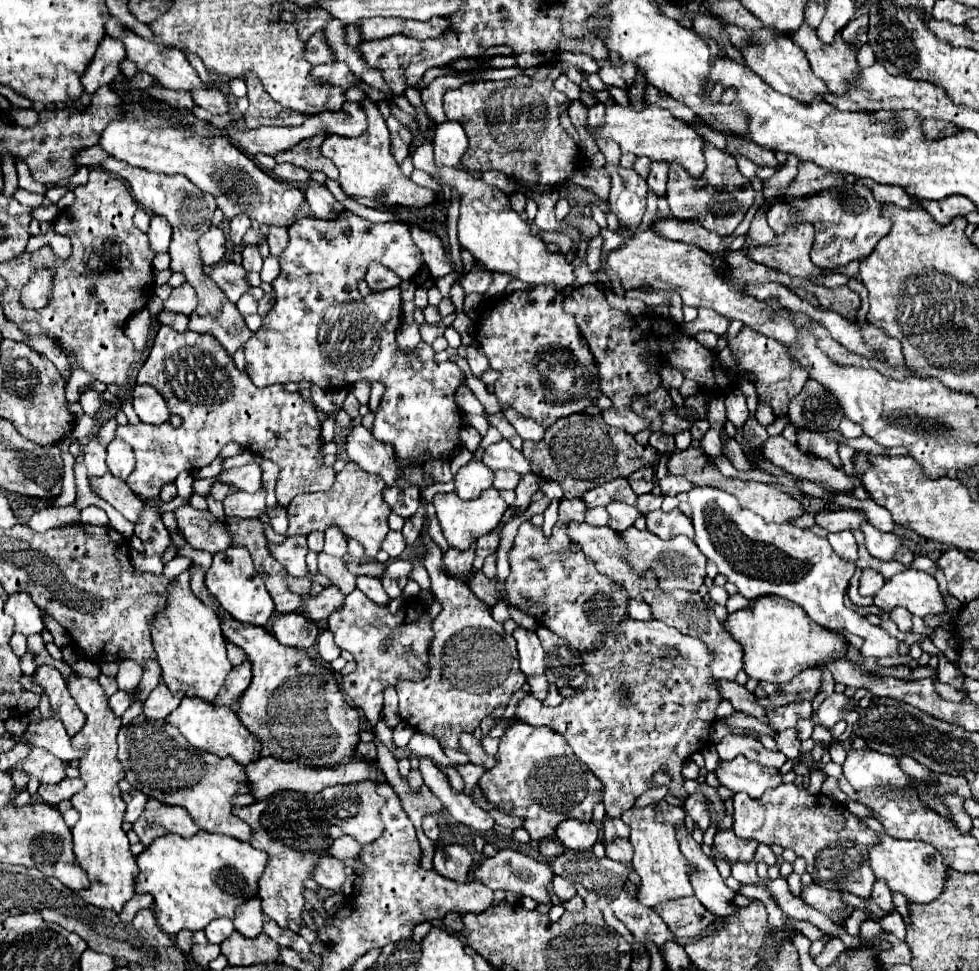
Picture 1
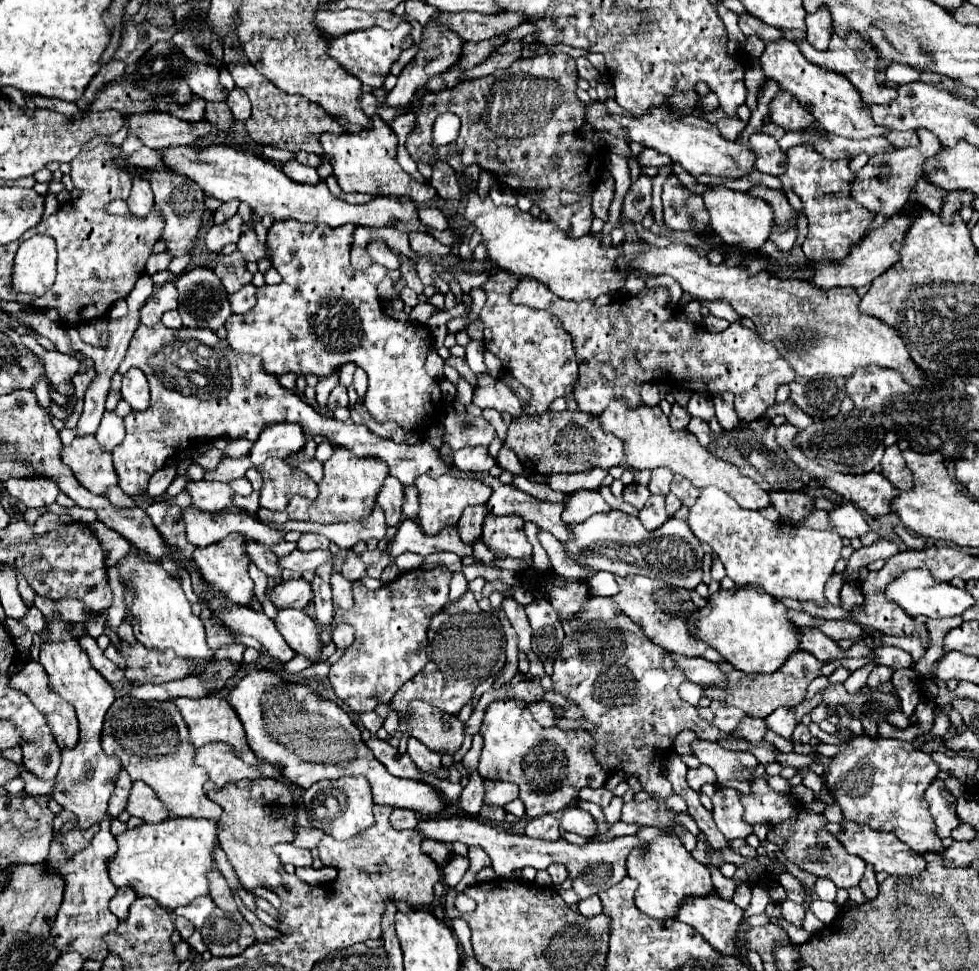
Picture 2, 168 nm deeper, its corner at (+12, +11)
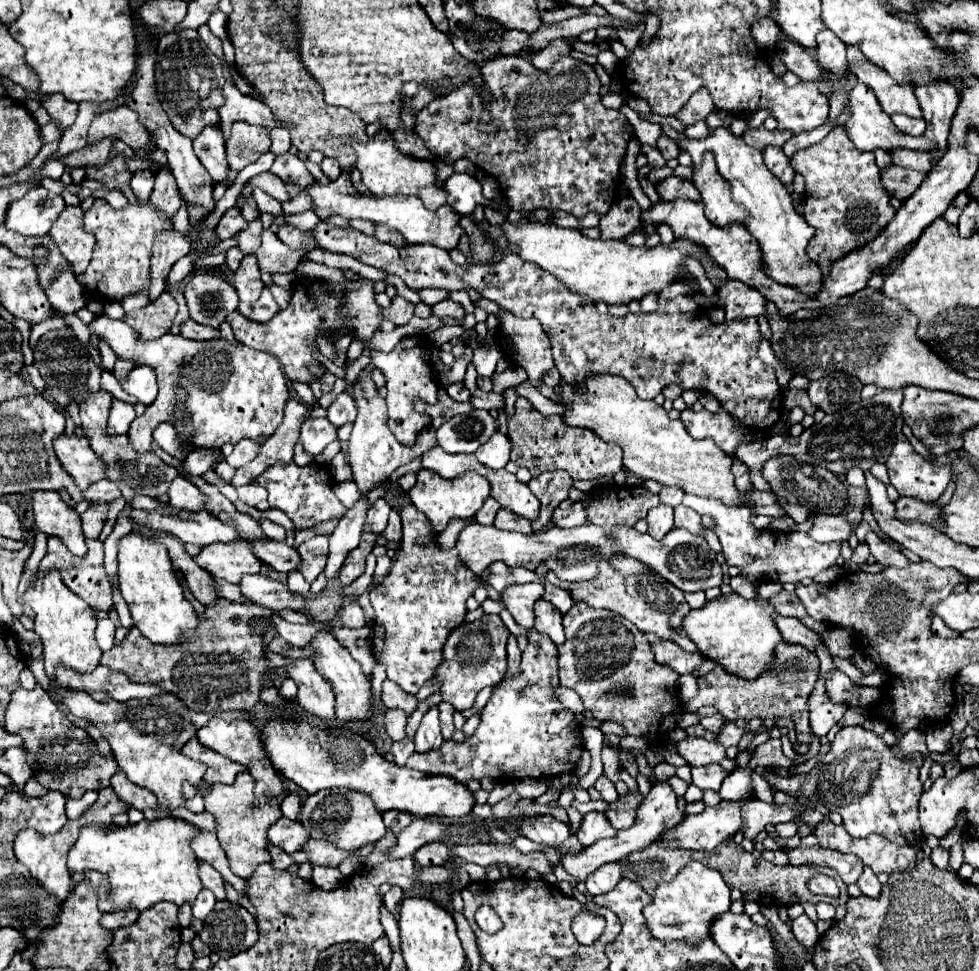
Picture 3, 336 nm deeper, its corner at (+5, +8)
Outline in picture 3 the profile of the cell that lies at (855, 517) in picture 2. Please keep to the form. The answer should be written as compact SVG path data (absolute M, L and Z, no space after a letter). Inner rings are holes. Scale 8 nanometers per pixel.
M809 514L813 518L813 526L809 536L817 542L833 542L847 540L853 534L853 528L847 524L845 516L827 516L827 514Z

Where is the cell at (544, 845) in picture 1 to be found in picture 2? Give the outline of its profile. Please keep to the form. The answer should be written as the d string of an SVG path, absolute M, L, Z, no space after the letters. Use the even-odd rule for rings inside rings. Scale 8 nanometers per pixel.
M554 815L550 817L536 817L530 819L524 831L528 837L536 837L536 839L548 839L554 841L560 837L560 829L558 829L558 819Z

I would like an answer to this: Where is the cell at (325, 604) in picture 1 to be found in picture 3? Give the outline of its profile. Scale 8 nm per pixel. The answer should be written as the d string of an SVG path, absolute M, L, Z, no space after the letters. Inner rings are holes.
M249 574L241 578L241 594L251 600L257 606L267 606L271 610L289 608L289 610L301 610L305 604L303 594L291 594L289 588L281 582L275 582L263 574Z

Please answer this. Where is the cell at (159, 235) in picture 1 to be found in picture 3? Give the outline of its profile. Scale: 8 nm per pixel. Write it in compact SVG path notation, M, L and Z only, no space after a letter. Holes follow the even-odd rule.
M145 168L145 170L137 170L137 172L133 174L129 186L131 186L131 190L135 192L135 196L137 196L141 202L145 202L145 200L149 200L151 192L153 192L153 182L155 182L153 172Z

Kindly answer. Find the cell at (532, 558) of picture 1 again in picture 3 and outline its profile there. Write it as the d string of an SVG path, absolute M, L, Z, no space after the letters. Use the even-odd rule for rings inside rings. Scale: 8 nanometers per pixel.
M501 508L497 512L497 518L495 518L495 526L501 528L501 530L515 530L515 532L521 532L521 534L531 534L531 522L521 518L521 516L513 516L513 512L505 512L505 508Z

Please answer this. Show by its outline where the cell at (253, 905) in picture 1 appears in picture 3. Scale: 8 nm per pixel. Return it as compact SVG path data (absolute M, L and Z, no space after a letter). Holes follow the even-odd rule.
M199 862L199 880L203 888L211 890L217 896L217 900L225 900L225 886L223 886L221 874L215 868L209 868L209 864Z

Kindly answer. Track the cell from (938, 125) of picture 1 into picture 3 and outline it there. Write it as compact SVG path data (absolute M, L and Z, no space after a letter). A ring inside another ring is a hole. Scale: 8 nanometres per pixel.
M898 148L891 151L890 155L893 164L897 164L901 168L907 168L907 170L917 170L917 172L927 174L933 168L927 152Z

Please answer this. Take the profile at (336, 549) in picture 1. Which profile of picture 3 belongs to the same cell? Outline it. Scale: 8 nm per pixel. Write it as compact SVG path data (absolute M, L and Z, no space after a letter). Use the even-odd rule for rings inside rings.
M313 536L311 540L303 542L297 548L297 554L301 556L301 568L297 568L297 572L305 578L305 582L309 584L315 582L327 564L327 554L329 554L327 536Z

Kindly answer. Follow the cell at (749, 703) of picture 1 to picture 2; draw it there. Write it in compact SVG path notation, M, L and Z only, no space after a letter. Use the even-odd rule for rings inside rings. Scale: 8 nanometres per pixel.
M672 655L676 665L686 673L686 679L706 687L706 685L718 685L720 689L726 687L726 675L718 669L716 663L710 663L702 657L684 657L684 655Z

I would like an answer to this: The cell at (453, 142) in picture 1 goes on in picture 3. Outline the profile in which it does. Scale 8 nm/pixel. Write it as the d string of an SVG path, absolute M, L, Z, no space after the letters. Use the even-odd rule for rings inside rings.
M453 174L445 182L445 190L447 204L453 206L453 210L459 212L461 216L469 216L477 204L485 204L479 180L469 174Z

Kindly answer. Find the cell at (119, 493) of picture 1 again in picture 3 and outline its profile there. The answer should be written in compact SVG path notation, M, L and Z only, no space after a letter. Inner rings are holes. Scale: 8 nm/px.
M77 434L55 436L55 454L63 464L63 470L75 480L75 484L85 490L89 484L105 478L105 464L91 450L89 440Z

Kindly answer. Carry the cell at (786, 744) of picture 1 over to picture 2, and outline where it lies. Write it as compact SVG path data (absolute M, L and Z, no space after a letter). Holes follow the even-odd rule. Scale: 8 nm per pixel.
M744 719L740 725L738 725L738 737L742 739L748 739L750 743L758 743L758 741L764 741L766 733L768 733L768 725L764 719Z

